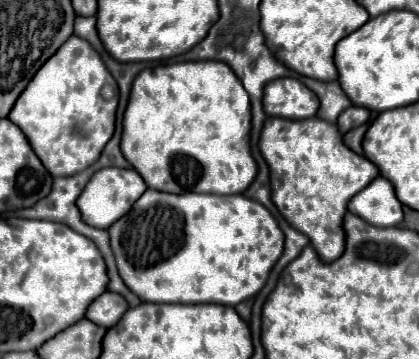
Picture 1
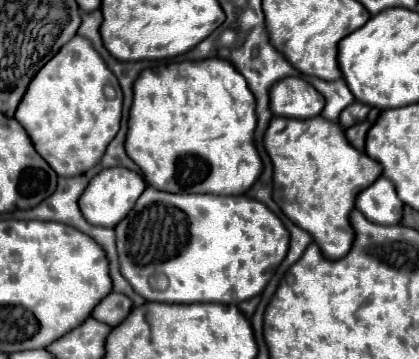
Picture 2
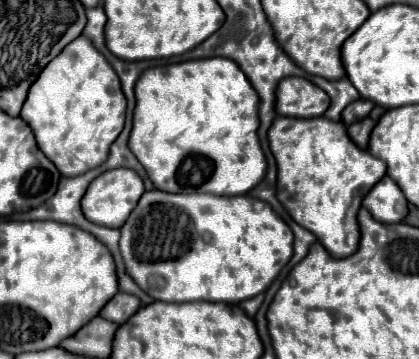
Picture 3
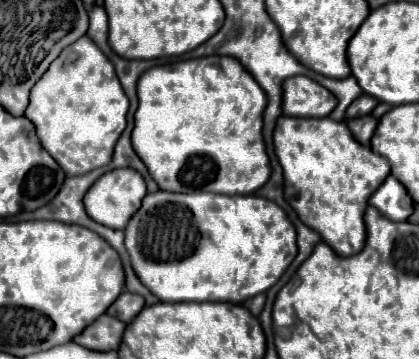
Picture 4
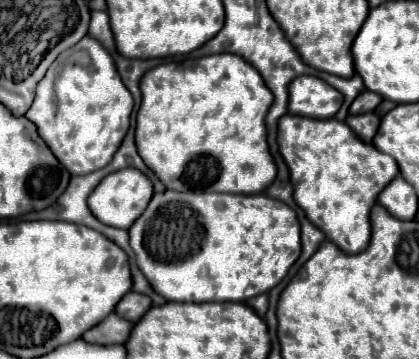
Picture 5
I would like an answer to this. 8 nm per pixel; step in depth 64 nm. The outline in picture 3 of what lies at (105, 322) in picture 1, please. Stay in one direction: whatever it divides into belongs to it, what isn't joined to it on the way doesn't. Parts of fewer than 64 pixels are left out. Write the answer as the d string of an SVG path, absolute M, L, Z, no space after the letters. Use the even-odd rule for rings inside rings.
M118 292L100 312L100 316L116 322L116 324L124 324L128 322L128 318L140 308L140 298L126 294L126 292Z

